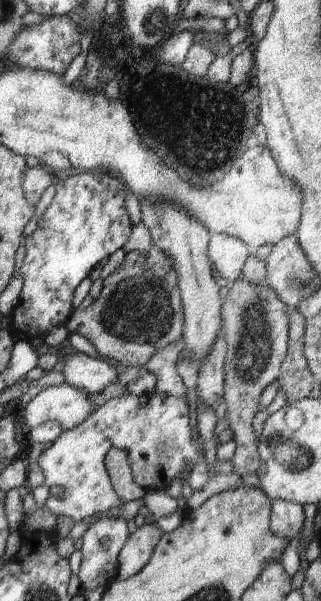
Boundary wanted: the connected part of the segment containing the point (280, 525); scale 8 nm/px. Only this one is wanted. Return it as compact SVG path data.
M282 499L271 501L270 532L291 542L300 534L304 524L304 508L301 504Z

